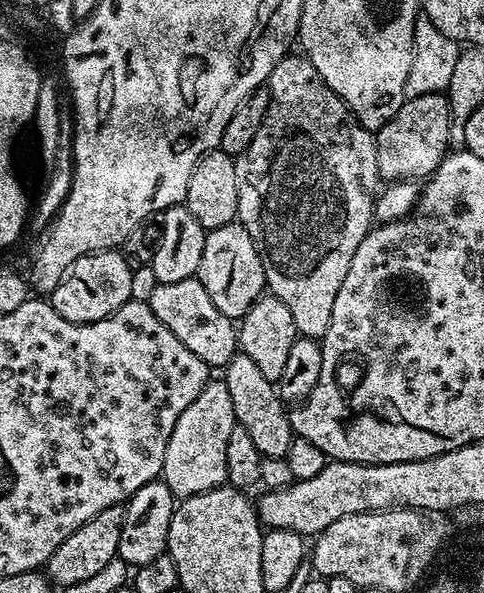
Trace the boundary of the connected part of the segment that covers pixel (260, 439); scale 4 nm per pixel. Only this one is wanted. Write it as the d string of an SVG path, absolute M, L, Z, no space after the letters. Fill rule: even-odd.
M241 352L228 360L224 367L224 381L228 388L228 396L232 396L232 412L234 421L243 426L248 437L256 443L256 448L263 458L285 459L292 440L296 437L290 426L290 415L287 407L278 395L275 383L267 380L260 372L260 368Z

